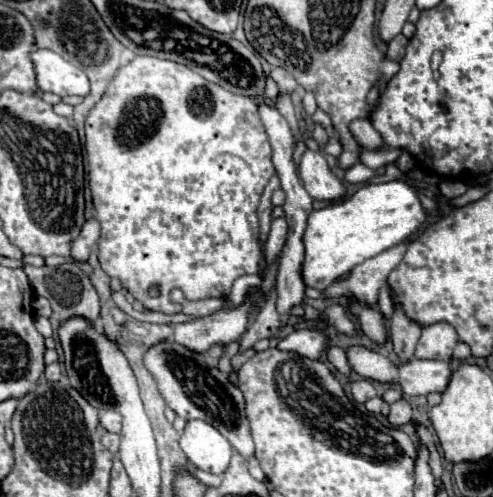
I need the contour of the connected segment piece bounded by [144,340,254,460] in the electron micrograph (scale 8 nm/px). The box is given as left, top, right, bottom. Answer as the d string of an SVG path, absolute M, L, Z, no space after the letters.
M162 340L160 344L154 344L152 348L148 348L148 352L144 354L144 366L148 368L148 372L154 376L158 390L162 394L162 398L166 400L166 404L182 418L186 420L194 420L200 418L208 424L212 424L222 436L228 438L228 442L248 460L254 456L254 442L250 436L250 424L244 412L244 396L240 392L240 388L236 388L230 380L228 374L220 372L218 366L210 364L206 354L198 354L198 352L188 352L188 348L184 348L182 344L176 344L174 340Z

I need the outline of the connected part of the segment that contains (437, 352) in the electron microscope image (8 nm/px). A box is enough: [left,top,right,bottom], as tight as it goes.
[416,322,458,360]

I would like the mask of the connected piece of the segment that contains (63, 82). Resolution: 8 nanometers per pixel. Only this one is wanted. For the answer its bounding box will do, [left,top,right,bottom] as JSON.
[32,50,90,96]

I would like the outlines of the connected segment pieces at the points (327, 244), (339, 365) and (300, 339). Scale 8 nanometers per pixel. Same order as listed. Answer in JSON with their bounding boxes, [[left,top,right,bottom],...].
[[304,180,426,290],[326,346,350,374],[276,328,326,360]]

